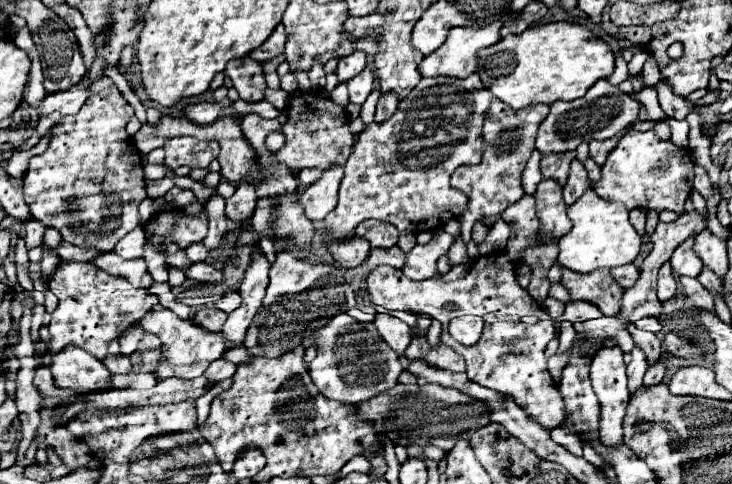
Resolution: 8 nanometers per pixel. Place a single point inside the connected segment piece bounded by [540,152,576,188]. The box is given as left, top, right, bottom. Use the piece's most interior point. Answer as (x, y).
(556, 166)

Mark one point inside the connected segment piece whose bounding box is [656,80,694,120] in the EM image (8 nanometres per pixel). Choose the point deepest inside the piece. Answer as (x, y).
(678, 108)

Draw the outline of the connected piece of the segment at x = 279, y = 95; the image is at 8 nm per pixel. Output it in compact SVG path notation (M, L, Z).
M266 88L266 100L270 104L274 104L278 110L284 110L288 106L288 98L290 94L284 92L284 90L272 90L272 88Z

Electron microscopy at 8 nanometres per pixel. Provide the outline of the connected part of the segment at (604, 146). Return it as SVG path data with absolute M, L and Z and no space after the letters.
M622 132L622 134L616 136L616 138L610 138L610 140L592 140L592 142L590 142L590 156L594 158L594 162L596 162L598 166L602 167L604 160L608 158L608 152L612 152L612 150L616 148L618 140L620 140L624 134L626 134L626 132Z

